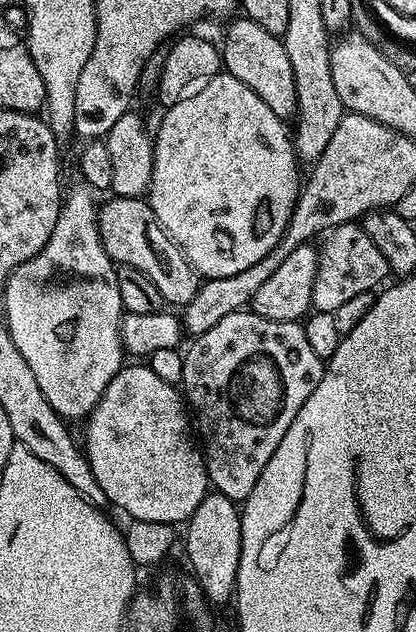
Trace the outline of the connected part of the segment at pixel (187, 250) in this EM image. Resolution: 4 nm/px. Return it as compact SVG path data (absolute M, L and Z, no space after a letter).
M226 73L213 77L213 81L209 81L209 85L201 89L201 93L193 93L193 97L185 97L185 101L177 101L162 113L163 120L160 121L159 128L156 126L153 131L155 156L149 192L149 202L157 221L165 229L167 236L181 249L181 253L185 253L192 269L199 272L200 276L208 279L233 277L233 273L241 273L241 269L249 269L249 265L257 265L257 261L261 261L261 257L265 257L265 253L269 253L269 249L273 249L273 245L277 245L277 241L285 233L301 190L300 164L297 162L295 144L289 134L288 124L278 119L273 109L269 109L269 105L265 105L265 101L261 101L261 97L253 93L253 89L241 85L237 77Z

